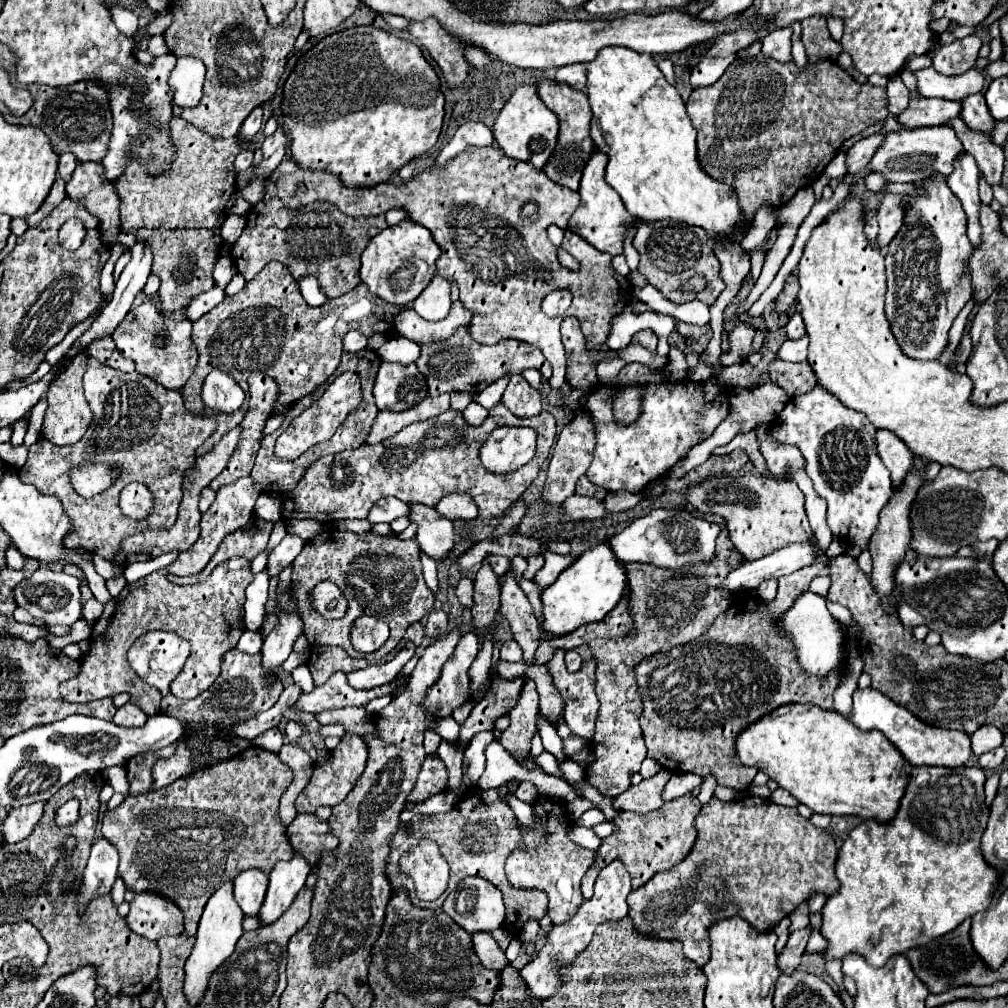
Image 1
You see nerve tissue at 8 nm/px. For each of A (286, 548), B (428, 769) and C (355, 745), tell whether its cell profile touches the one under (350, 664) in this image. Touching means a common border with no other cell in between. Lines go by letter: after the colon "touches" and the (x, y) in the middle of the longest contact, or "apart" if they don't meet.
A: apart
B: apart
C: apart

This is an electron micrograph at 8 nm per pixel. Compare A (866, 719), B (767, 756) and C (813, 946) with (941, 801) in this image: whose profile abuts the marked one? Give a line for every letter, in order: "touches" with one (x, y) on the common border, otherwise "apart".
A: touches (938, 766)
B: touches (899, 804)
C: touches (824, 938)

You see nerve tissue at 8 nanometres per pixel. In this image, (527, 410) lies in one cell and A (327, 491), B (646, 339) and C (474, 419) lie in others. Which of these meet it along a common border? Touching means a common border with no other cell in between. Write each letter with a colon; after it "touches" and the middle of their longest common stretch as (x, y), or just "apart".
A: touches (516, 415)
B: apart
C: apart

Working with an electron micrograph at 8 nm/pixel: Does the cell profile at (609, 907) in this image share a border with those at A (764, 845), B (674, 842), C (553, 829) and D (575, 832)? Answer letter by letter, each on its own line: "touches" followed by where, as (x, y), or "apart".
A: touches (627, 902)
B: touches (605, 867)
C: touches (571, 916)
D: apart

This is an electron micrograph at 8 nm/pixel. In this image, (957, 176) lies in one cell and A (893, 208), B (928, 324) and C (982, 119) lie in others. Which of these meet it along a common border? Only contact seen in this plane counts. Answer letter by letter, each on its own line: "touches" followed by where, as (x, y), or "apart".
A: apart
B: touches (963, 211)
C: apart

